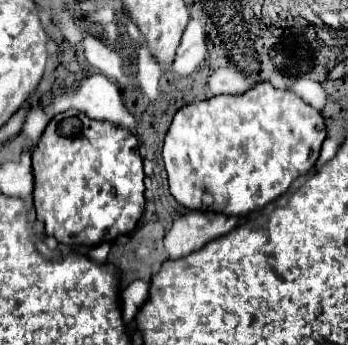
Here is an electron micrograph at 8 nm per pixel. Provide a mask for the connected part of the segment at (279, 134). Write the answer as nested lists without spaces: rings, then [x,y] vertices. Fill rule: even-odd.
[[[259,83],[243,95],[217,95],[179,109],[165,135],[163,161],[169,191],[187,209],[201,209],[207,195],[213,197],[211,209],[225,215],[247,215],[281,197],[295,179],[303,177],[317,163],[325,141],[323,115],[287,89]]]

